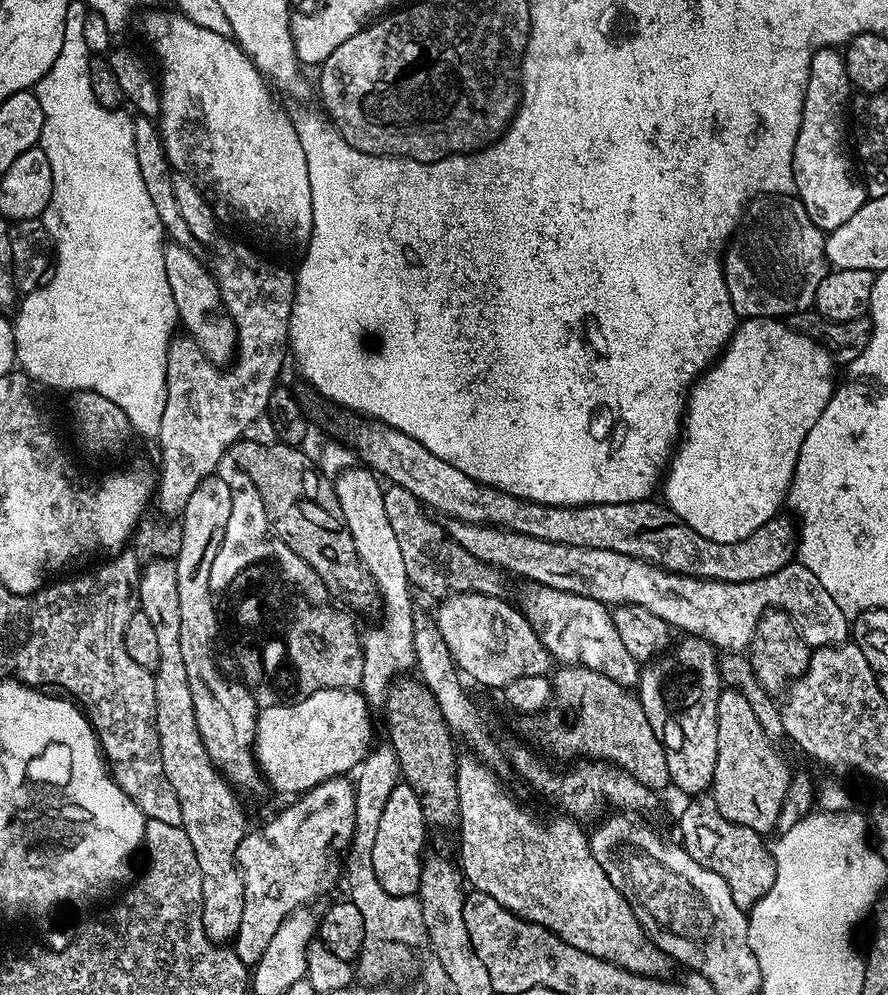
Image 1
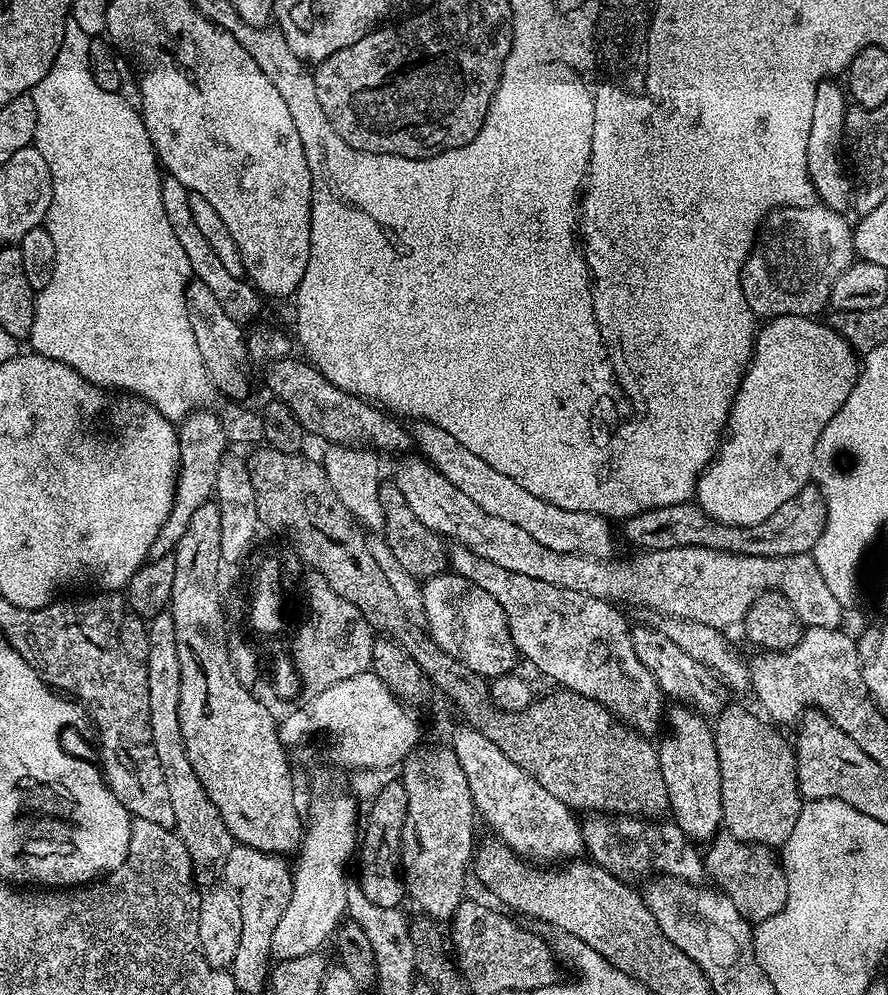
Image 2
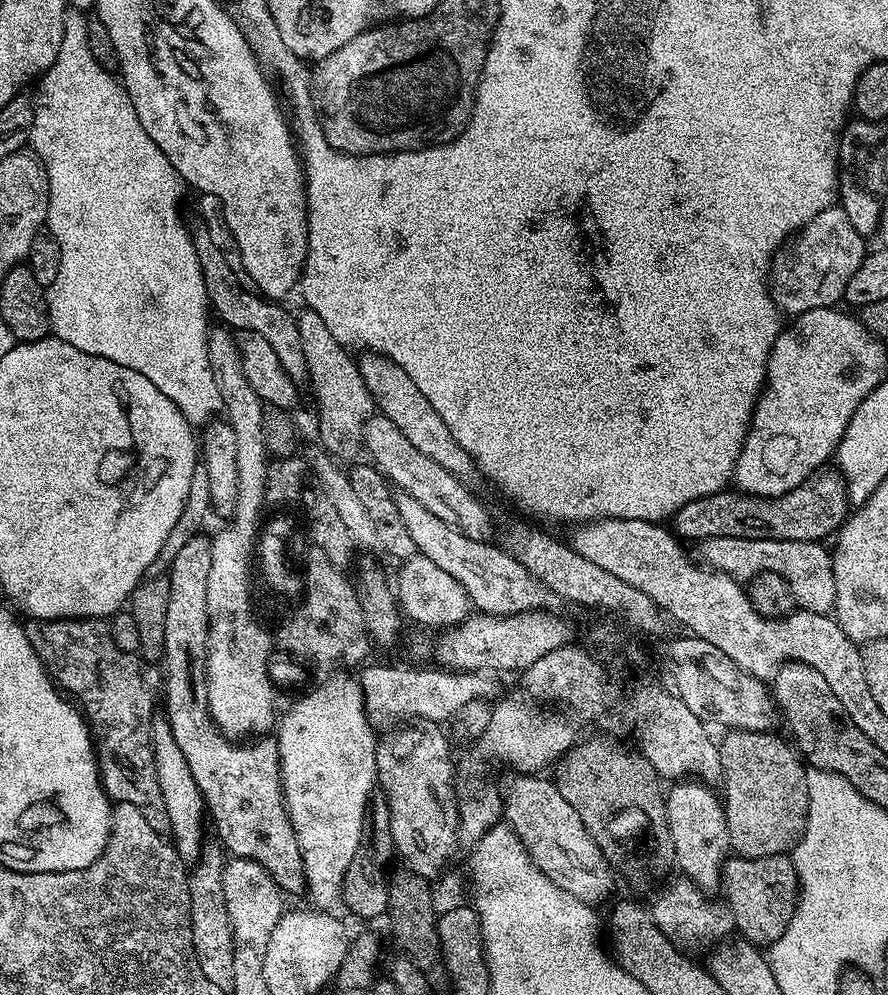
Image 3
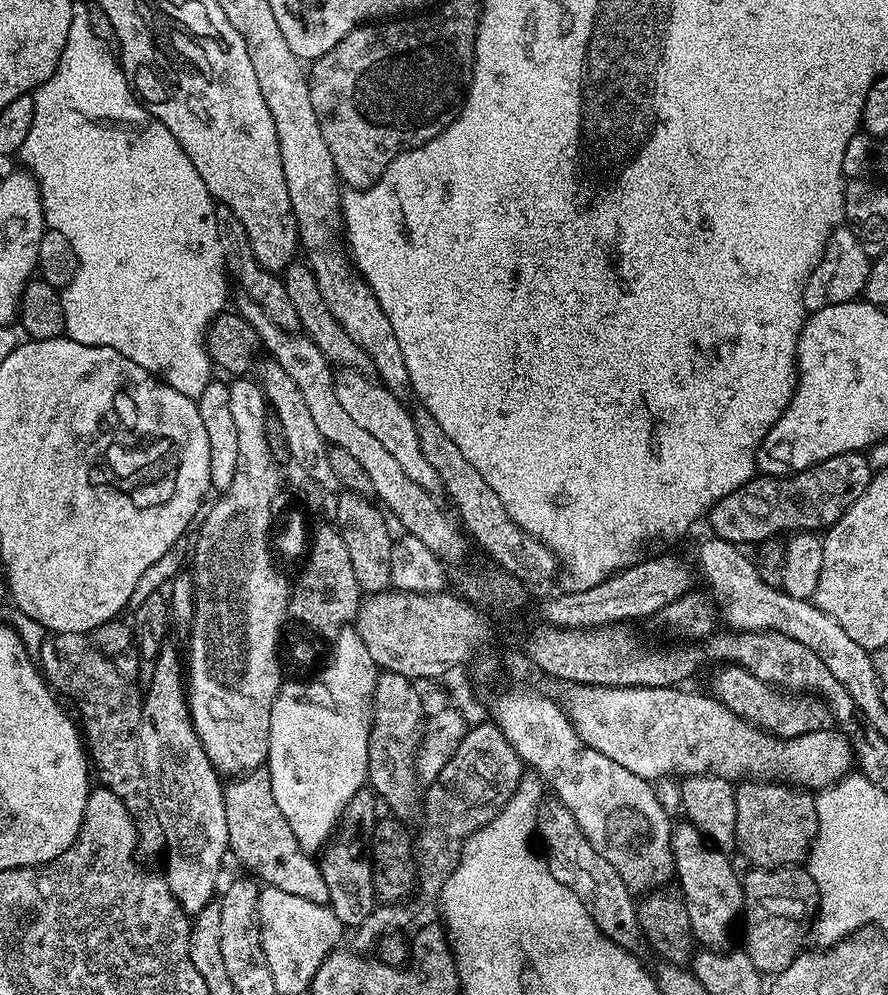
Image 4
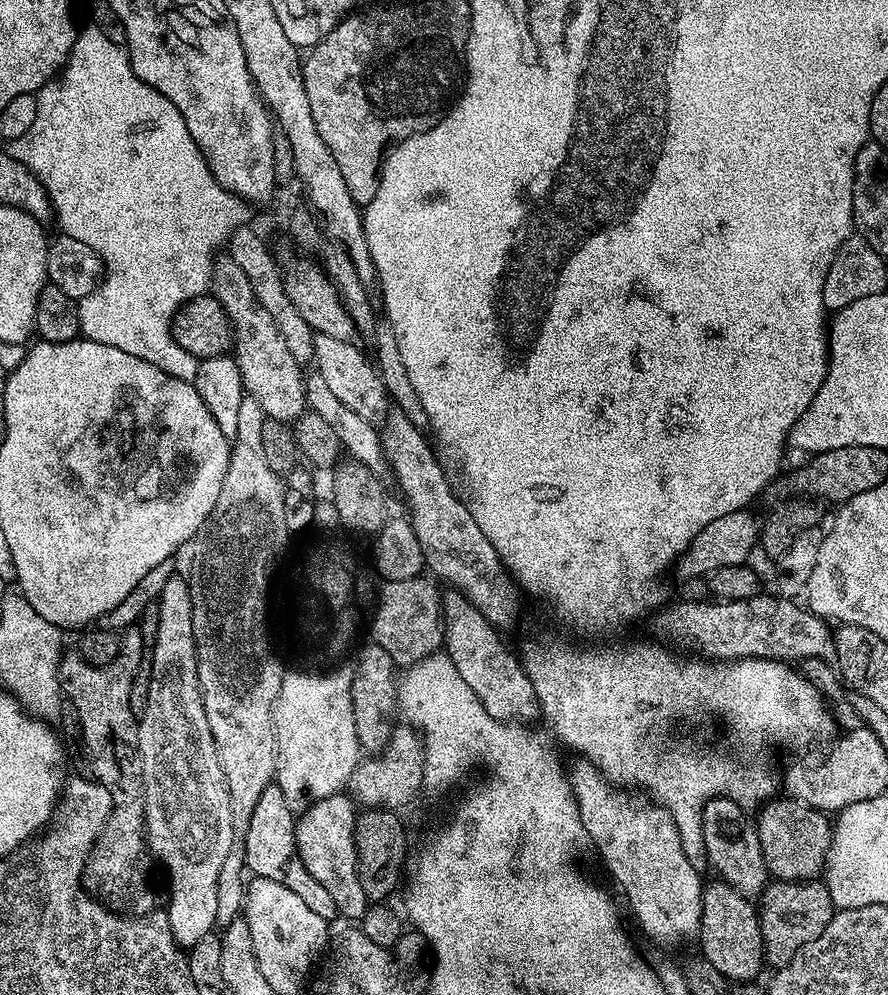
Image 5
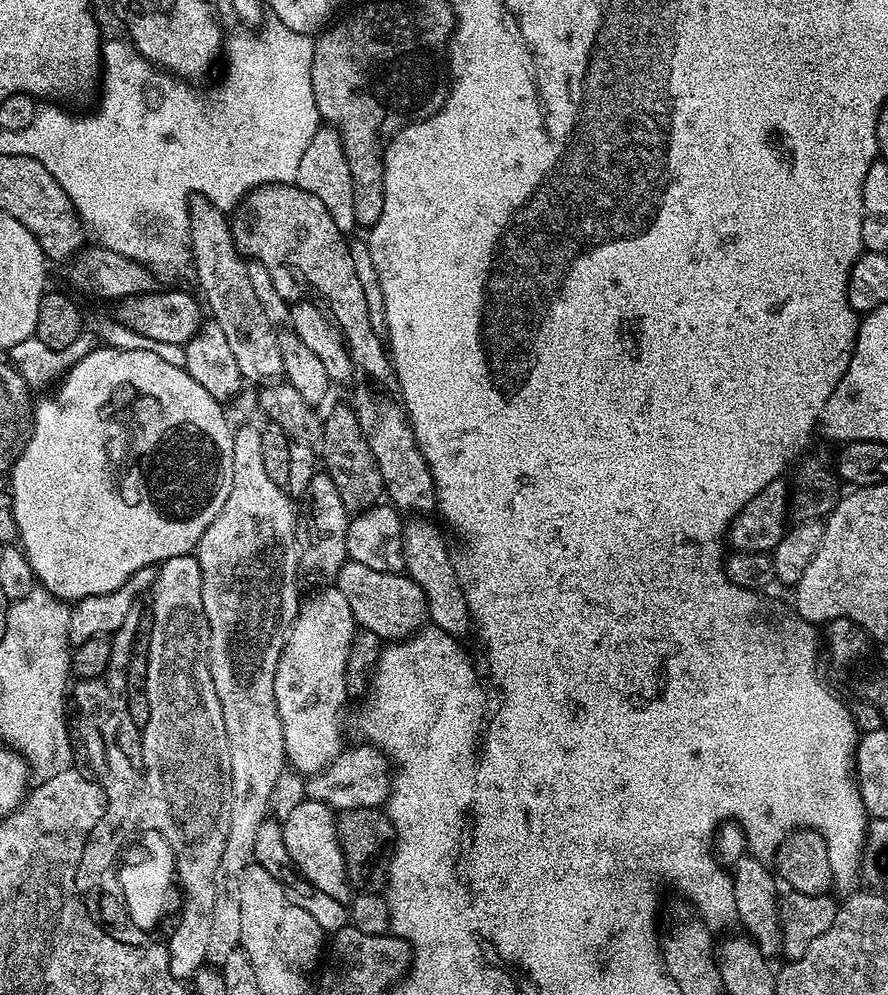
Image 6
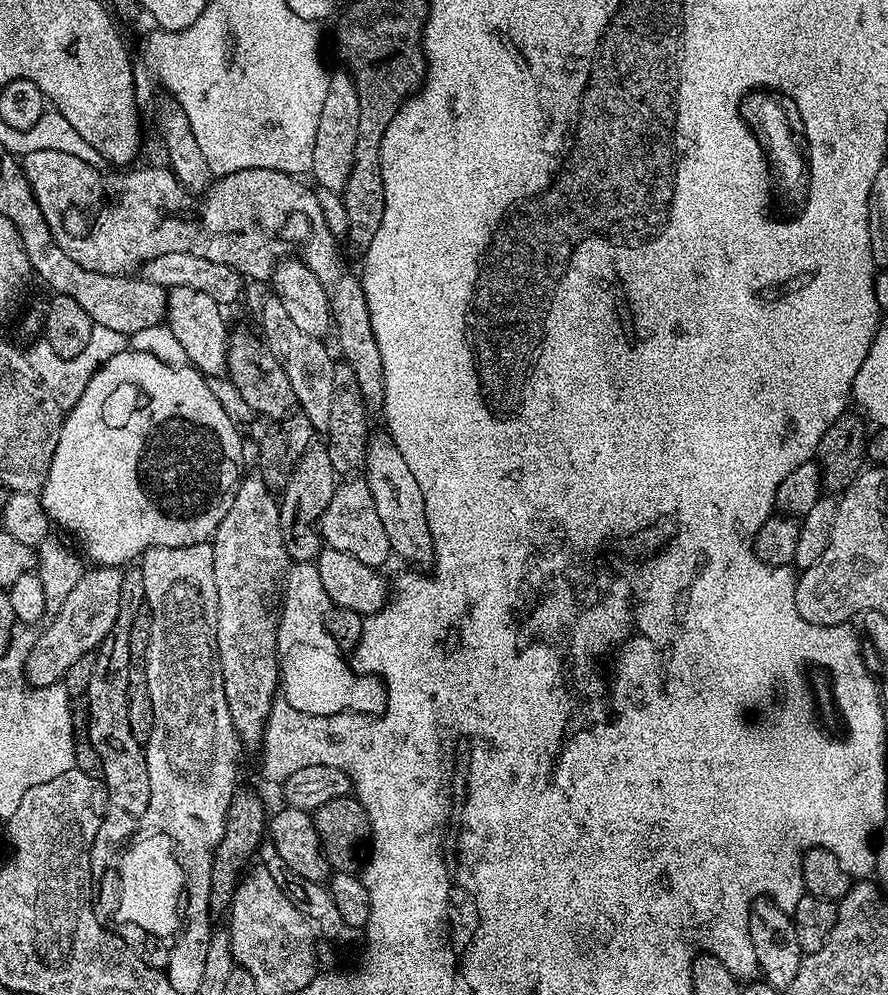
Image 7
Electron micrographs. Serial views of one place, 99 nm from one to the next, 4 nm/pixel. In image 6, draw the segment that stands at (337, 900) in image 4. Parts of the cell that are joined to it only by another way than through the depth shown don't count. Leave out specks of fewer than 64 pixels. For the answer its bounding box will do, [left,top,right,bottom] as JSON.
[282,798,354,904]

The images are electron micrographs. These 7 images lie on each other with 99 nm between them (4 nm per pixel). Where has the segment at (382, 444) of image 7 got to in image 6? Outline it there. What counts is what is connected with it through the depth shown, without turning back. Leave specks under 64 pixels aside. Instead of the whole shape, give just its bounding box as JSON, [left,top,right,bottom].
[403,518,474,638]

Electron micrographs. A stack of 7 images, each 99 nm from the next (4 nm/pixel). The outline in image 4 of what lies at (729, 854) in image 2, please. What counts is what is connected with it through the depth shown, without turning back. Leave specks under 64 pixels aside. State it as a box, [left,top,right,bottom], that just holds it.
[742,866,820,978]

